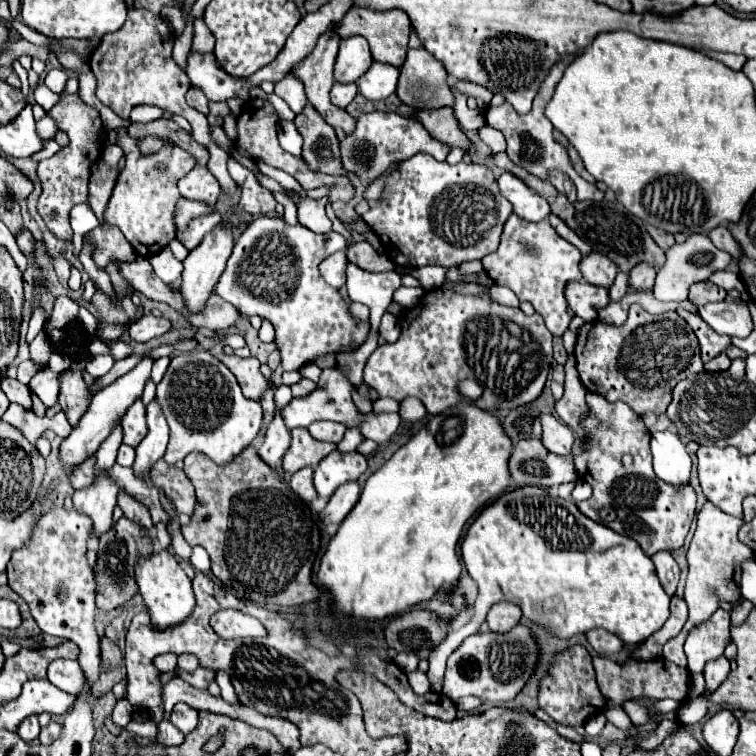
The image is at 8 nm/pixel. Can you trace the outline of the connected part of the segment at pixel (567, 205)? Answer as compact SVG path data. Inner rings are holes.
M500 152L500 154L492 154L492 160L498 168L502 170L508 170L512 172L514 176L518 176L528 188L532 188L534 192L538 192L542 198L548 200L552 212L568 226L572 228L584 242L588 242L592 246L592 250L608 256L612 262L618 264L618 268L622 272L630 272L636 264L640 262L648 262L648 264L654 264L654 268L658 270L666 256L664 256L664 250L652 240L652 236L644 230L644 222L636 216L632 216L620 202L608 202L608 200L602 200L602 202L568 202L568 198L564 194L558 194L558 190L550 184L550 182L544 182L536 176L532 176L530 172L526 172L524 168L512 164L512 160L506 156L506 152Z

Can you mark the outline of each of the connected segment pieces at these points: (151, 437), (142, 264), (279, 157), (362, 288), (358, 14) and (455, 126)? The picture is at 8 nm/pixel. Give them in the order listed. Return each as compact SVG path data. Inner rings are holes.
M156 402L148 404L146 408L146 420L148 420L148 434L146 438L136 446L136 460L132 464L132 470L136 476L140 476L144 482L150 482L150 470L152 464L156 464L168 444L168 424Z
M138 256L134 262L120 262L118 270L120 270L122 278L128 282L128 286L134 288L136 292L144 294L146 298L162 300L162 302L170 304L174 310L178 310L182 306L180 294L170 290L160 278L156 278L156 274L146 258Z
M248 100L248 104L244 106L242 114L236 118L236 148L248 152L254 160L262 160L264 164L268 166L274 166L274 168L280 168L288 174L292 174L304 190L310 190L310 188L320 188L320 186L326 186L326 184L334 184L334 188L330 190L330 202L334 200L342 200L342 202L348 202L350 198L354 198L354 186L352 182L348 180L348 176L328 176L328 174L322 174L322 172L312 172L304 160L300 158L294 158L292 154L288 154L280 142L278 142L278 116L272 108L272 104L268 102L262 102L262 100Z
M352 262L346 264L346 288L354 302L370 306L370 332L378 332L380 318L392 302L392 294L402 286L402 276L398 272L364 272Z
M350 8L348 14L334 26L334 30L340 38L364 36L370 44L370 52L372 52L372 58L376 62L384 62L384 64L392 64L392 66L400 68L404 64L404 58L406 58L408 36L412 32L412 24L408 20L408 14L400 12L400 10L374 12L374 10L366 10L366 8Z
M450 106L444 108L436 108L436 110L416 110L416 120L420 120L424 124L424 128L440 142L448 144L450 148L458 146L464 152L470 154L472 150L472 142L470 138L464 134L462 126L458 124L454 110Z

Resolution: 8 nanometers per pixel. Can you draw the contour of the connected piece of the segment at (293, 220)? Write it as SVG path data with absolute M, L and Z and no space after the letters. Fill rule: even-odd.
M276 192L276 198L278 198L278 202L282 202L282 204L284 204L284 208L286 208L286 212L284 212L284 220L286 220L288 224L298 224L296 206L294 206L294 204L290 204L286 198L282 198L278 192Z

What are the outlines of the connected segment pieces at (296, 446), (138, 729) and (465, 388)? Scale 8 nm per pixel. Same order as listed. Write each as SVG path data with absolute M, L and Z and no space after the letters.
M294 428L290 434L292 434L292 444L282 460L282 470L288 474L294 474L306 466L316 468L322 458L326 458L332 450L336 450L334 444L312 438L306 428Z
M150 718L146 722L136 722L132 720L128 726L126 726L128 732L134 732L136 736L142 736L142 738L148 738L152 742L152 736L156 736L156 722Z
M462 380L460 392L462 392L466 398L478 398L478 396L482 394L482 388L480 388L474 380Z

